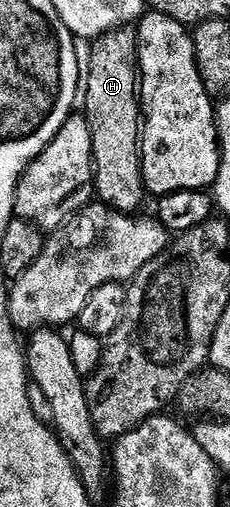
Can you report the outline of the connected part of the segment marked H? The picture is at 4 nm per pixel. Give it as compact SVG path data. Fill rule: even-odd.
M115 28L93 43L90 71L84 74L84 113L90 125L94 149L93 189L100 202L111 210L125 215L141 211L142 201L148 198L146 182L142 179L142 103L140 101L140 71L138 69L138 31L134 28Z

